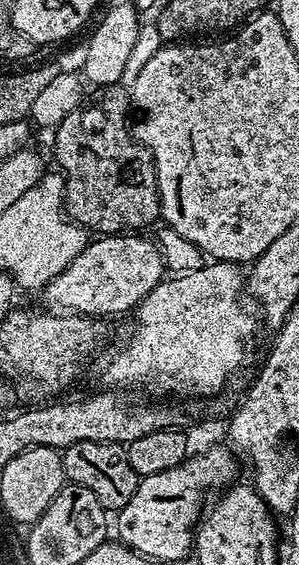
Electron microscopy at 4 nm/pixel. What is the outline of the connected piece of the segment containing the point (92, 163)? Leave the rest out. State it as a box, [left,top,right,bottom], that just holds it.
[53,84,161,236]

